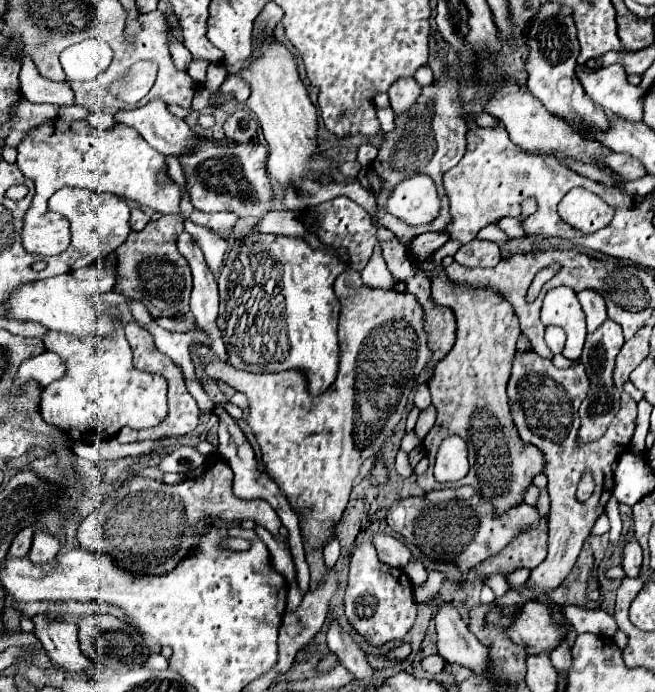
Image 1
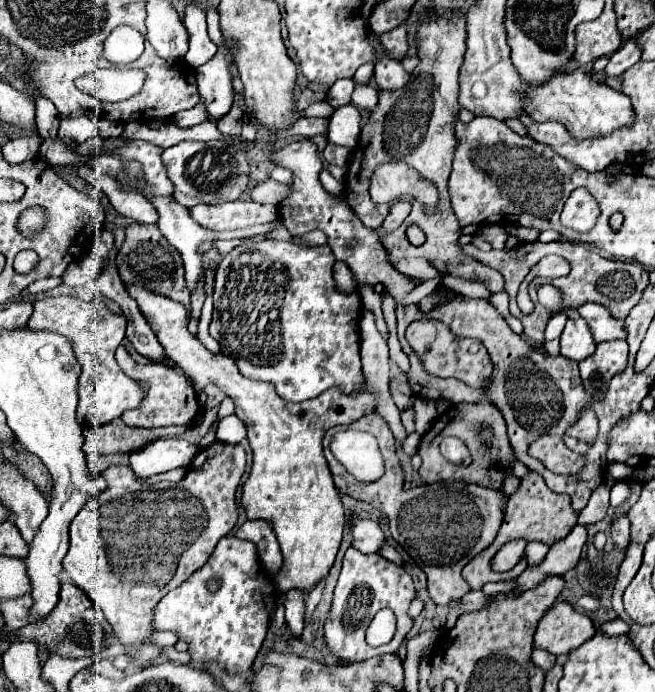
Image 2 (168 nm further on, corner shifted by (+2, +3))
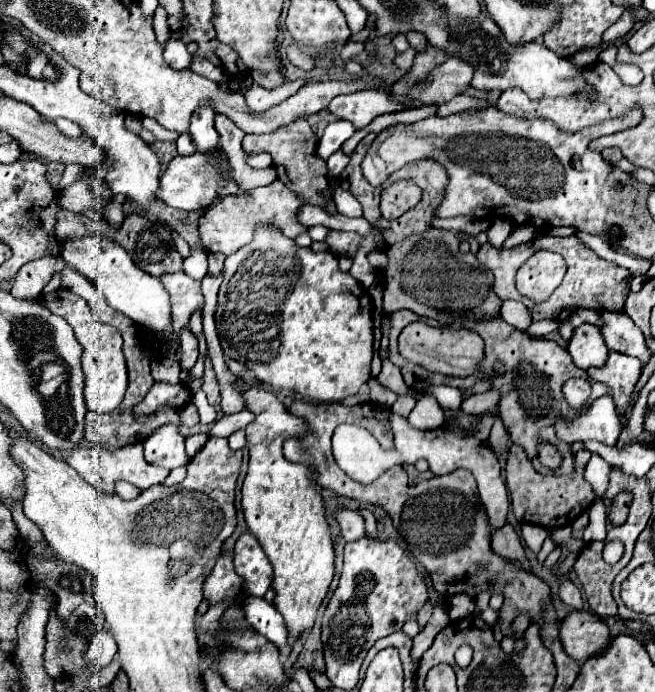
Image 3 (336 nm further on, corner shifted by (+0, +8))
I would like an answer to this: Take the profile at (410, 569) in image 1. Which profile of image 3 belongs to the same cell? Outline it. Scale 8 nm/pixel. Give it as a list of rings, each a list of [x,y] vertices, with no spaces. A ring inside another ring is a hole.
[[[364,509],[364,511],[360,511],[360,513],[364,513],[364,519],[366,519],[366,537],[378,539],[378,525],[376,525],[374,515],[372,515],[368,509]]]

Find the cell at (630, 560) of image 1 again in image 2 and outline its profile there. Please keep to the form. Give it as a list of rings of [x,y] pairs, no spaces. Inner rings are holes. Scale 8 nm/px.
[[[624,514],[618,520],[614,520],[610,532],[612,532],[614,544],[620,546],[620,548],[626,548],[628,542],[630,542],[630,520],[628,520],[628,516]]]

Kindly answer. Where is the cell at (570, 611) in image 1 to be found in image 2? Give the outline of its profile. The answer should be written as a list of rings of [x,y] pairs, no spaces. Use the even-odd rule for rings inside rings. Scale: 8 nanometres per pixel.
[[[616,618],[616,620],[606,622],[606,624],[602,626],[602,632],[604,632],[604,634],[608,634],[608,636],[616,636],[616,634],[628,634],[628,632],[630,632],[630,626],[628,626],[624,620]]]

